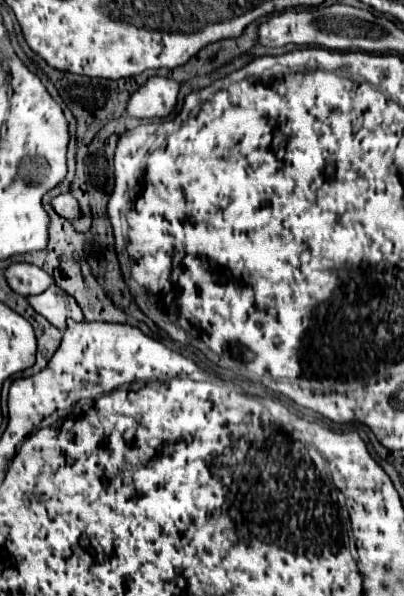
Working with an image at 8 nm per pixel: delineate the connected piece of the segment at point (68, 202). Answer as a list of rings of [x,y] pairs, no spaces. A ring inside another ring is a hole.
[[[71,193],[55,197],[55,199],[51,201],[51,205],[53,205],[53,209],[55,209],[61,217],[65,217],[65,219],[69,219],[69,221],[77,221],[77,219],[81,217],[79,203],[77,203],[77,199],[75,199]]]

